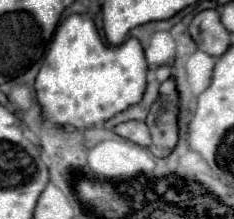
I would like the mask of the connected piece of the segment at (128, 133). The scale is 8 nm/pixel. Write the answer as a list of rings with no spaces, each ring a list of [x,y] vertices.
[[[131,120],[131,122],[123,122],[123,124],[117,124],[113,128],[115,134],[131,140],[131,142],[137,142],[139,146],[149,146],[151,144],[151,134],[149,134],[149,128],[145,122],[139,122],[139,120]]]

